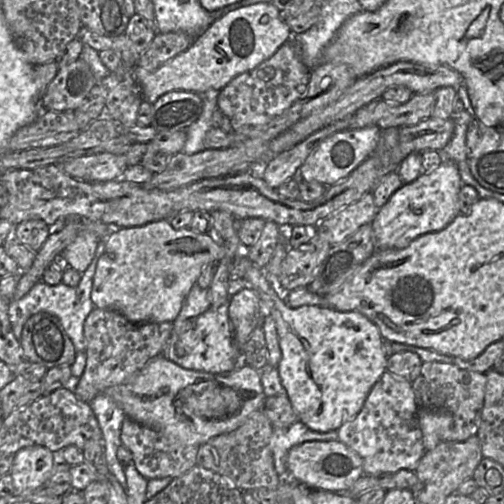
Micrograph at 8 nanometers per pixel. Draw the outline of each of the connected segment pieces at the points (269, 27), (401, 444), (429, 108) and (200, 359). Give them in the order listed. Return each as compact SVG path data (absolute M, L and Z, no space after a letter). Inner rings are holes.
M271 2L240 7L214 21L187 50L155 71L135 66L134 77L141 87L144 101L150 104L170 91L201 94L211 89L221 90L236 76L271 58L292 36L289 26Z
M386 370L370 390L358 415L337 430L338 440L362 458L363 475L389 474L403 469L415 471L426 451L417 413L412 384Z
M414 94L405 104L390 104L378 99L345 119L333 122L337 131L376 126L381 130L414 126L432 117L435 94Z
M228 305L219 307L210 307L203 314L196 318L194 329L178 333L171 332L168 346L164 354L167 359L178 366L199 372L210 374L224 374L233 371L239 366L239 357L237 357L236 347L232 337L232 325L228 316ZM177 344L185 350L184 356L178 356L176 352Z

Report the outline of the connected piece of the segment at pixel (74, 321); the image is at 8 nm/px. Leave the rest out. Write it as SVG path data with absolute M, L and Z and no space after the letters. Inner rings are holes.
M101 240L97 246L95 256L86 271L81 275L81 281L76 287L70 287L62 282L57 285L48 285L40 281L21 299L9 302L8 316L16 339L20 342L23 326L34 314L46 312L56 316L65 332L72 341L76 353L85 352L84 323L90 312L94 309L91 300L93 278L100 256L105 251L105 240Z

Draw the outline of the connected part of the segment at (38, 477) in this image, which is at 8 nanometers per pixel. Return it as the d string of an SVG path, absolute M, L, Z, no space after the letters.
M40 445L20 449L9 472L13 479L14 494L42 487L53 470L55 457L60 459L59 454L55 455Z

